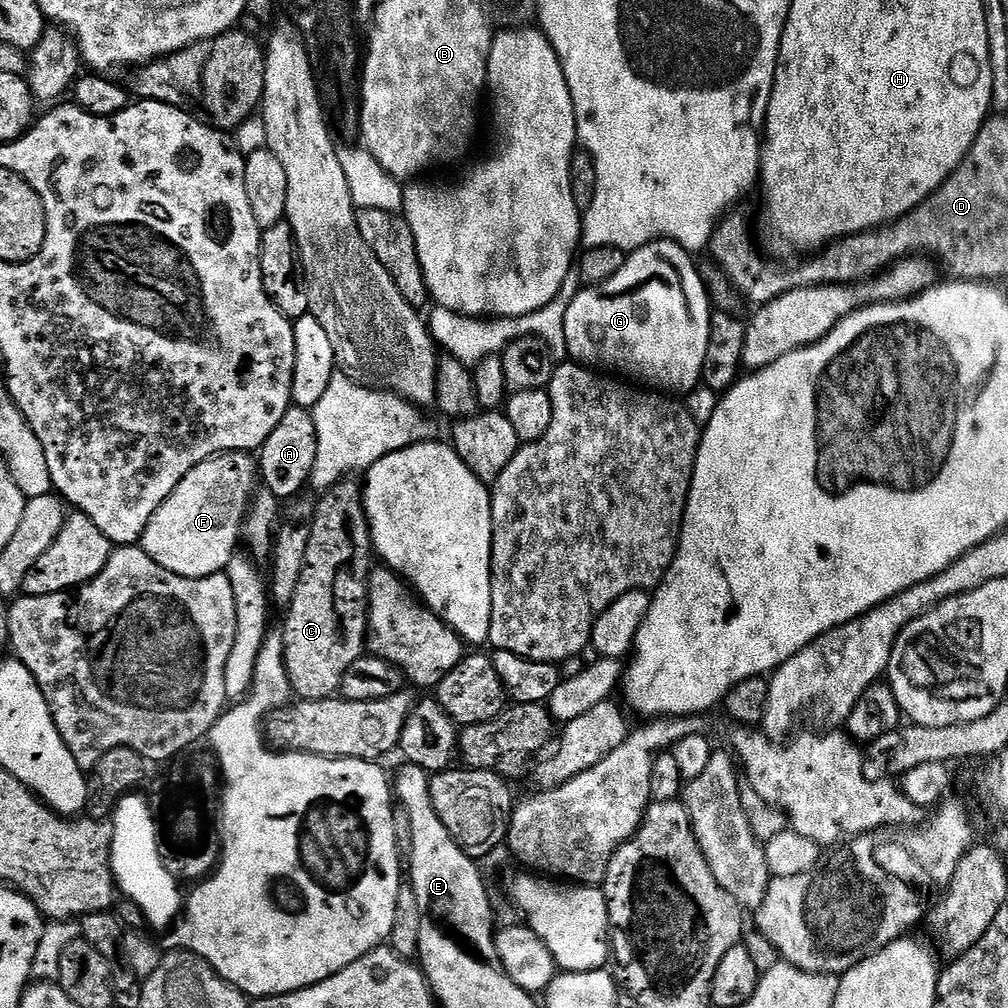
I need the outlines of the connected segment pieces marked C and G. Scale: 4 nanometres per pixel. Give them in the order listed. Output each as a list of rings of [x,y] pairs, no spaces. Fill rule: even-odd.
[[[345,478],[339,484],[329,488],[327,492],[319,497],[316,504],[316,517],[314,518],[314,526],[310,530],[310,542],[306,546],[306,562],[302,566],[302,578],[298,578],[298,590],[294,590],[294,598],[287,601],[288,617],[284,620],[282,631],[284,634],[284,665],[286,666],[286,674],[288,681],[292,687],[293,693],[300,700],[331,700],[339,693],[340,683],[346,674],[346,670],[350,670],[350,666],[354,666],[354,662],[360,659],[366,648],[366,617],[368,614],[368,589],[366,587],[366,577],[370,571],[370,563],[368,564],[368,555],[373,555],[372,539],[368,531],[368,523],[364,515],[362,505],[362,488],[359,483],[355,484],[355,479]]]
[[[655,240],[652,244],[635,249],[625,259],[622,270],[614,274],[614,278],[606,278],[606,282],[601,284],[581,287],[581,292],[569,302],[568,309],[562,312],[566,318],[564,329],[568,356],[575,363],[593,370],[603,370],[608,374],[620,371],[621,377],[629,376],[624,378],[639,382],[648,390],[659,390],[664,394],[687,394],[694,391],[702,380],[713,309],[710,307],[703,277],[698,268],[696,272],[692,260],[690,253],[673,240]]]

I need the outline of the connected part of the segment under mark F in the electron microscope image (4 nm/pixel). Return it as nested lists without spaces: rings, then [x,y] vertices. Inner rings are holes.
[[[223,452],[194,466],[150,518],[142,541],[145,554],[182,578],[221,575],[237,555],[236,543],[241,543],[244,517],[257,488],[258,464],[249,453]]]

